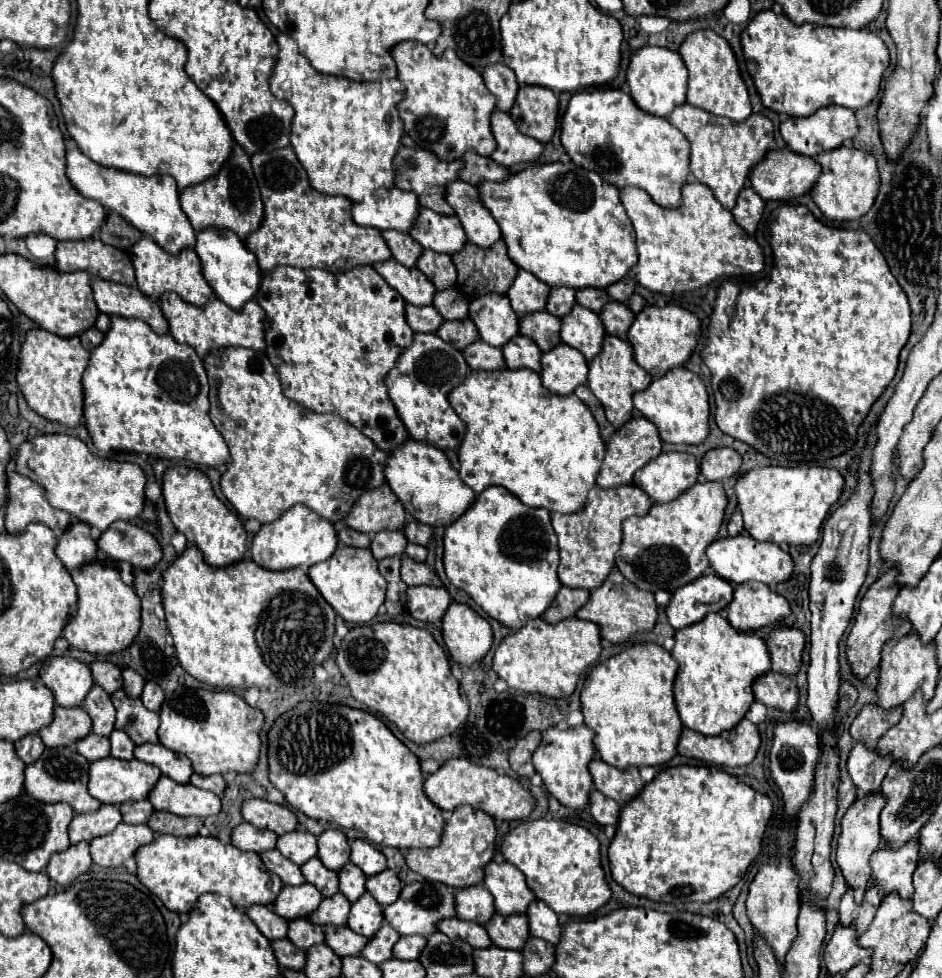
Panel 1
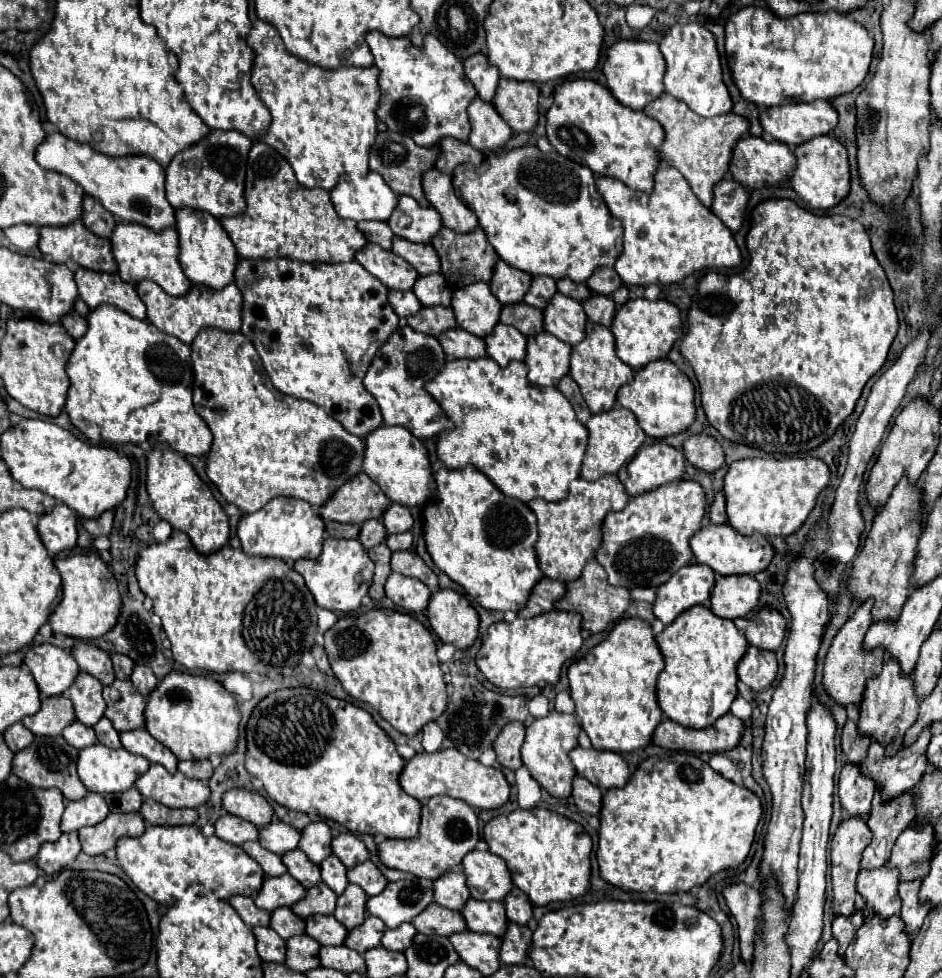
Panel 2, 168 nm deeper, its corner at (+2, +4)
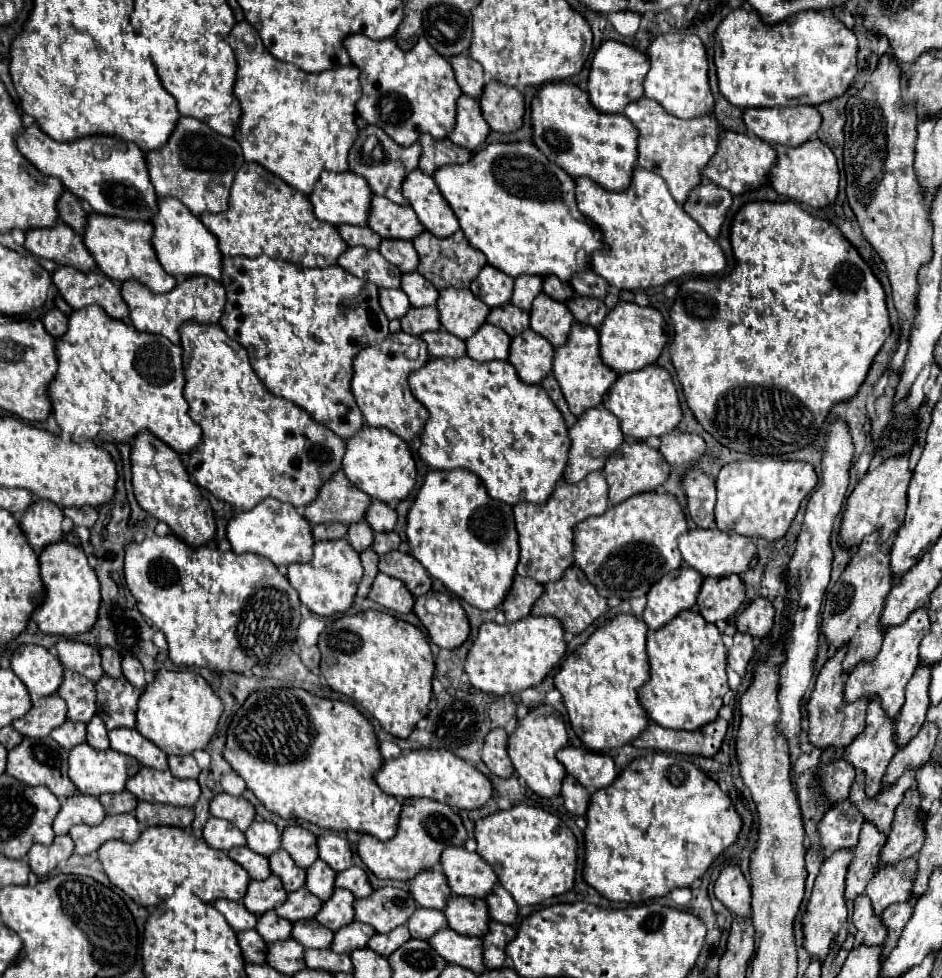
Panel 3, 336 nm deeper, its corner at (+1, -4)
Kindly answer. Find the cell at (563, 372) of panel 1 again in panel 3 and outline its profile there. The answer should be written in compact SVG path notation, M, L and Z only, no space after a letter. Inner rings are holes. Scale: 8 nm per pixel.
M526 330L512 338L508 360L514 364L522 382L542 384L552 370L554 348L546 342L546 338L534 334L534 330Z

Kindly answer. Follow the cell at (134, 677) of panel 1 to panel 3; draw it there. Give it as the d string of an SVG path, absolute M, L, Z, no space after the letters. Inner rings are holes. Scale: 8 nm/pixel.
M102 648L100 654L102 654L104 672L112 678L120 678L122 676L122 656L112 648Z

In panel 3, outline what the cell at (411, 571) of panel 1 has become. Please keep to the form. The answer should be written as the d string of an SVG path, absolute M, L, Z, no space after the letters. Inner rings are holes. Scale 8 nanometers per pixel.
M392 550L380 558L378 568L380 568L380 572L402 580L406 584L406 588L416 598L422 594L428 594L432 588L432 580L428 576L426 568L410 554L402 554L398 550Z

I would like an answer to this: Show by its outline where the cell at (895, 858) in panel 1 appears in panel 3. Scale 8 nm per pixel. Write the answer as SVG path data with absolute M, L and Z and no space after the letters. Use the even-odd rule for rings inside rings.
M864 894L854 898L852 922L858 928L858 932L864 934L864 940L862 940L864 944L874 946L886 940L886 926L882 926L882 918L874 914L874 908L870 906L870 898L866 898Z

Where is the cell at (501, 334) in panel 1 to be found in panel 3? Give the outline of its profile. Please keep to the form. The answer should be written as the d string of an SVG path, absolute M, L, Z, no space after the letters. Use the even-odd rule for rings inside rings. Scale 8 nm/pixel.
M456 288L442 290L436 308L440 312L442 328L462 340L474 336L490 314L490 308L478 296L470 290Z

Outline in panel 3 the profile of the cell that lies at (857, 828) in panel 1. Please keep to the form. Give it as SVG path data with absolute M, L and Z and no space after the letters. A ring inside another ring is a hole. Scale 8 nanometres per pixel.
M838 850L838 854L832 854L824 860L820 874L816 878L806 916L802 918L804 924L804 948L810 952L812 958L824 960L830 948L836 944L842 944L846 940L846 926L848 926L848 904L846 904L846 870L854 858L854 850Z

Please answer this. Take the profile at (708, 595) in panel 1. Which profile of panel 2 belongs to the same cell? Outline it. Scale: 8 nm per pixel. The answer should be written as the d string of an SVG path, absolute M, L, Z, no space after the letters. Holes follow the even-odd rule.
M689 564L679 568L665 584L657 586L653 614L663 624L671 624L685 608L707 604L713 582L715 574L705 564Z

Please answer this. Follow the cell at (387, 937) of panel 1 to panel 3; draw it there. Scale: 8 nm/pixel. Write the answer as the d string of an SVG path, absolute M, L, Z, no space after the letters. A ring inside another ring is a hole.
M352 922L334 934L330 950L336 954L352 954L354 950L364 948L374 934L376 930L372 926L366 926L364 922Z

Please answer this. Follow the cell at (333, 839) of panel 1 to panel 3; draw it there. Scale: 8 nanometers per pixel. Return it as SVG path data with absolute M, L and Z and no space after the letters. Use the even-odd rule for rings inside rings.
M288 826L282 830L282 848L304 870L310 866L310 862L318 860L316 836L302 826Z

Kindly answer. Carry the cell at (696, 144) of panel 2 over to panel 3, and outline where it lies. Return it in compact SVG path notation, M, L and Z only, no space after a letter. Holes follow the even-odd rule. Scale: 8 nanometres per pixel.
M640 98L638 102L626 106L624 116L628 116L640 132L638 166L662 176L674 200L684 204L686 196L690 196L690 190L694 190L694 186L700 184L704 166L708 166L710 158L716 154L720 134L724 132L718 126L716 118L714 116L694 118L694 120L674 118L672 114L666 114L662 104L650 98Z

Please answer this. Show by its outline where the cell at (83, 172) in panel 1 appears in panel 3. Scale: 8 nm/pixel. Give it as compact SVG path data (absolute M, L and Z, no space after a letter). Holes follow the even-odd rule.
M30 126L18 138L18 150L42 174L60 178L60 182L74 196L88 202L96 214L152 222L154 212L158 212L158 196L150 182L146 158L142 150L134 146L134 142L122 142L114 136L90 136L74 142L54 142L38 126Z

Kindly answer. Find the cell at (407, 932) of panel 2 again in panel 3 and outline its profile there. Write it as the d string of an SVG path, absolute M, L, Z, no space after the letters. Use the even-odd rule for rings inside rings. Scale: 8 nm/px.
M398 926L396 930L388 932L388 934L376 934L370 942L368 948L372 948L374 952L382 954L382 956L390 956L394 950L398 950L398 946L402 946L406 940L410 940L410 932L406 930L406 926Z

